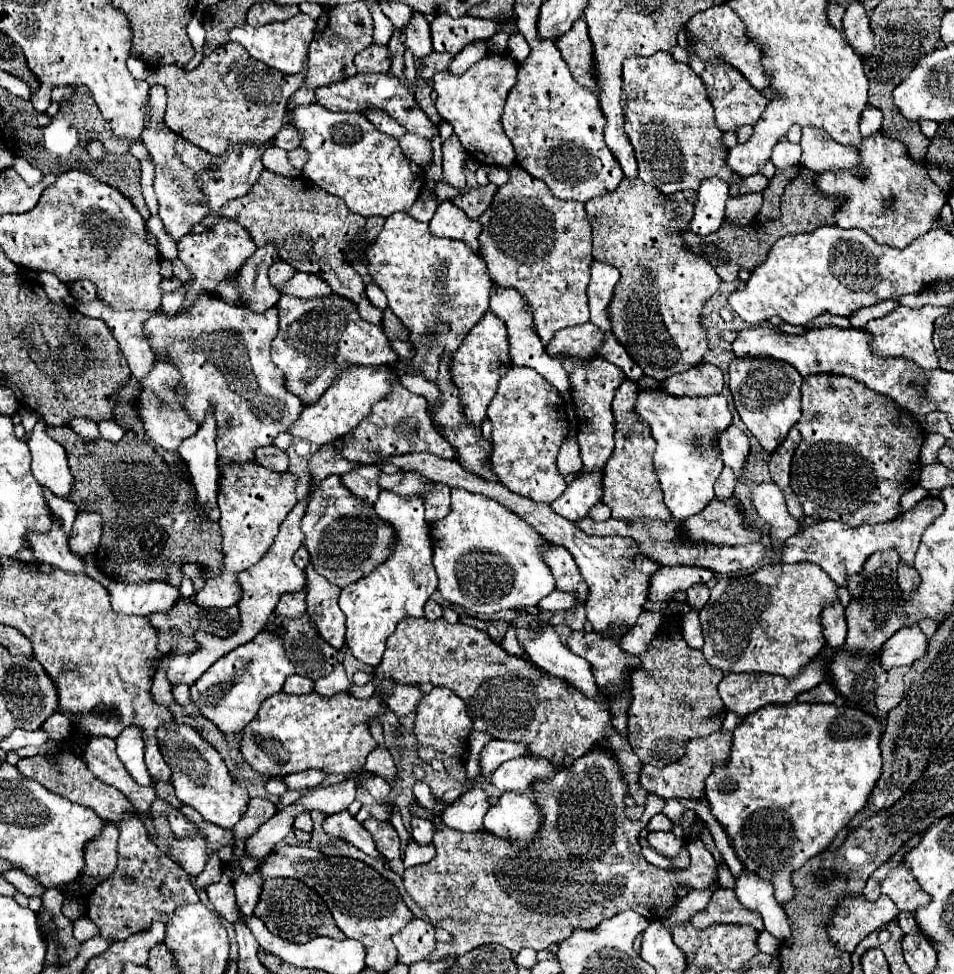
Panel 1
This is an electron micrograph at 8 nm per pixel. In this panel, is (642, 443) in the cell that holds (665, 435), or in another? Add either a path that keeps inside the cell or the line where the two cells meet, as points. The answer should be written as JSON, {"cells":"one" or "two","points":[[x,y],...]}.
{"cells":"two","points":[[636,404],[637,415],[649,425],[649,429],[652,429],[652,436],[657,442],[657,448],[653,455],[653,465],[656,467],[657,480]]}

